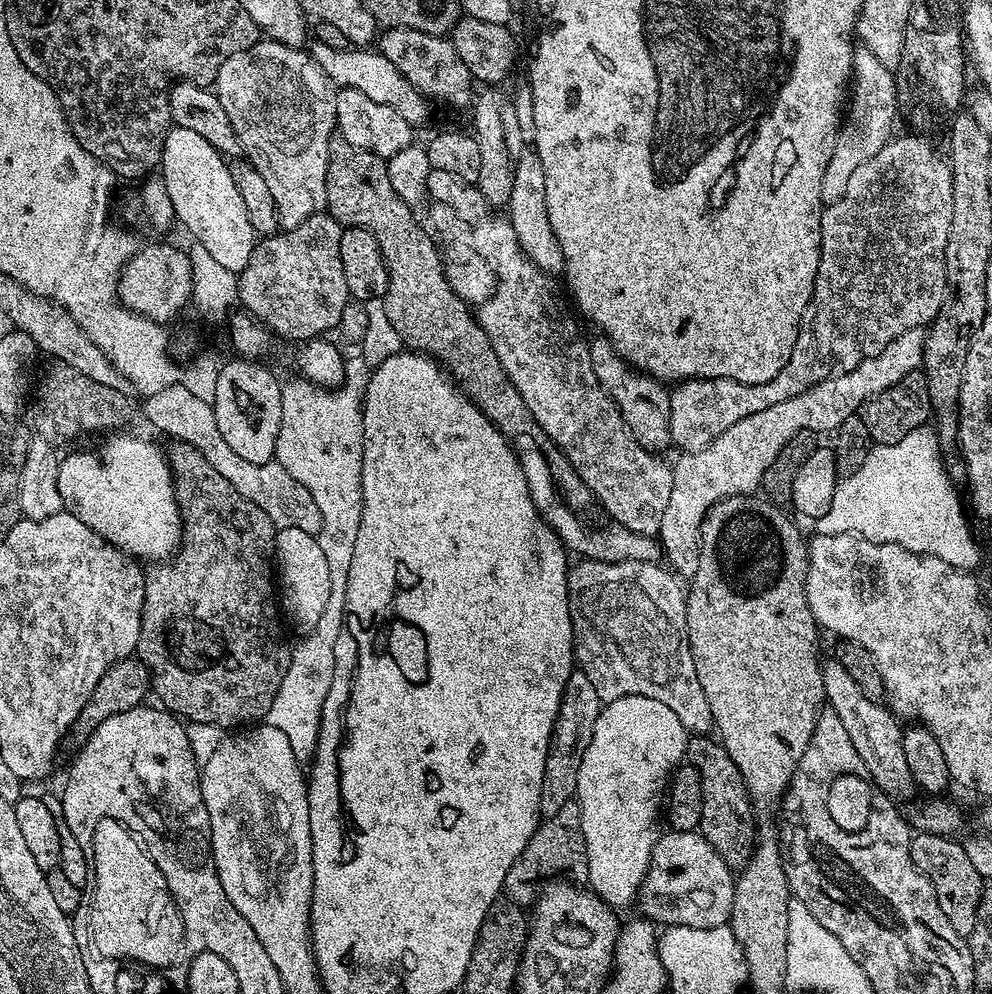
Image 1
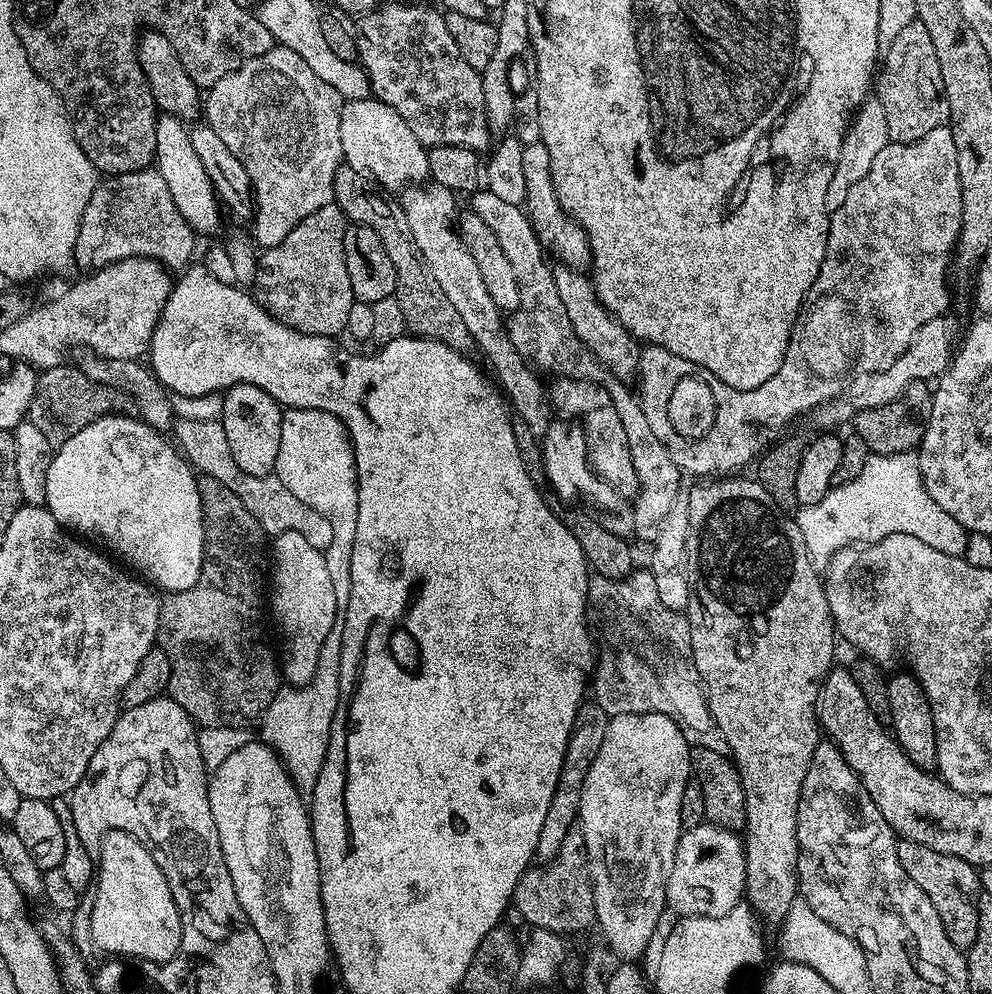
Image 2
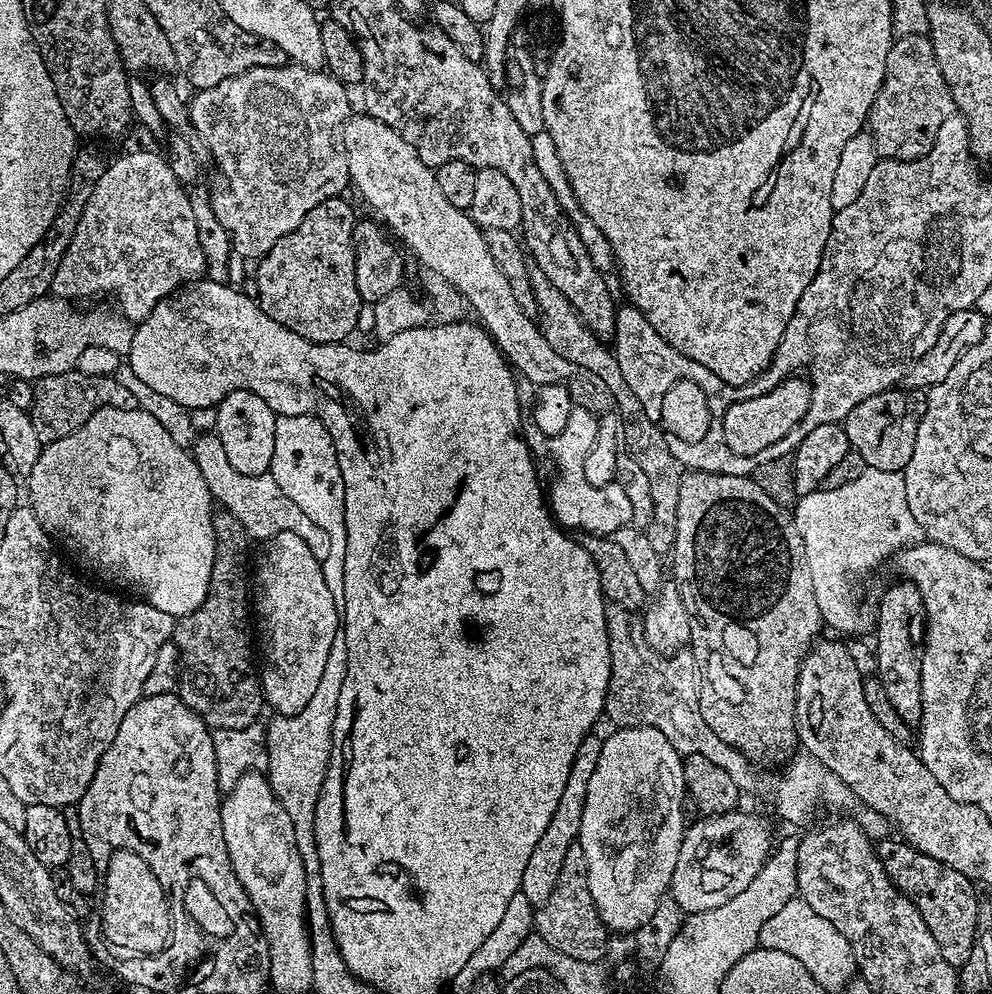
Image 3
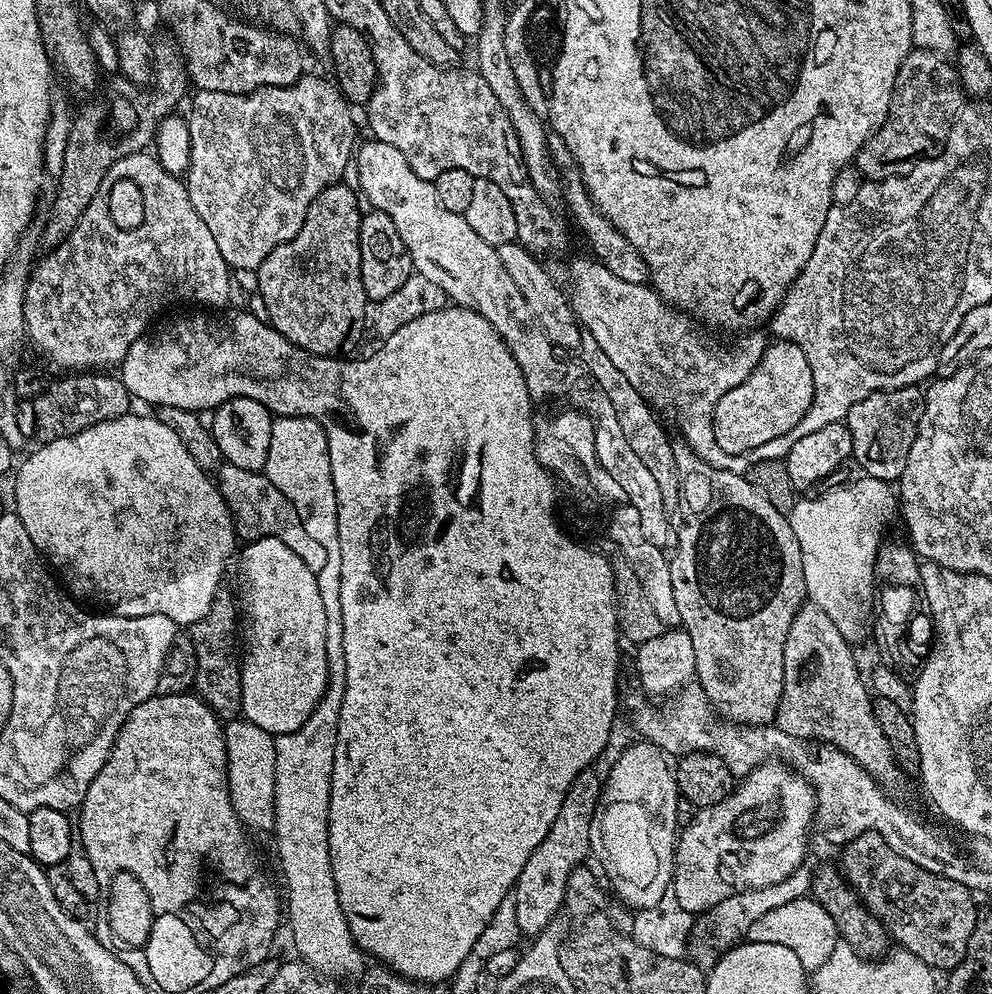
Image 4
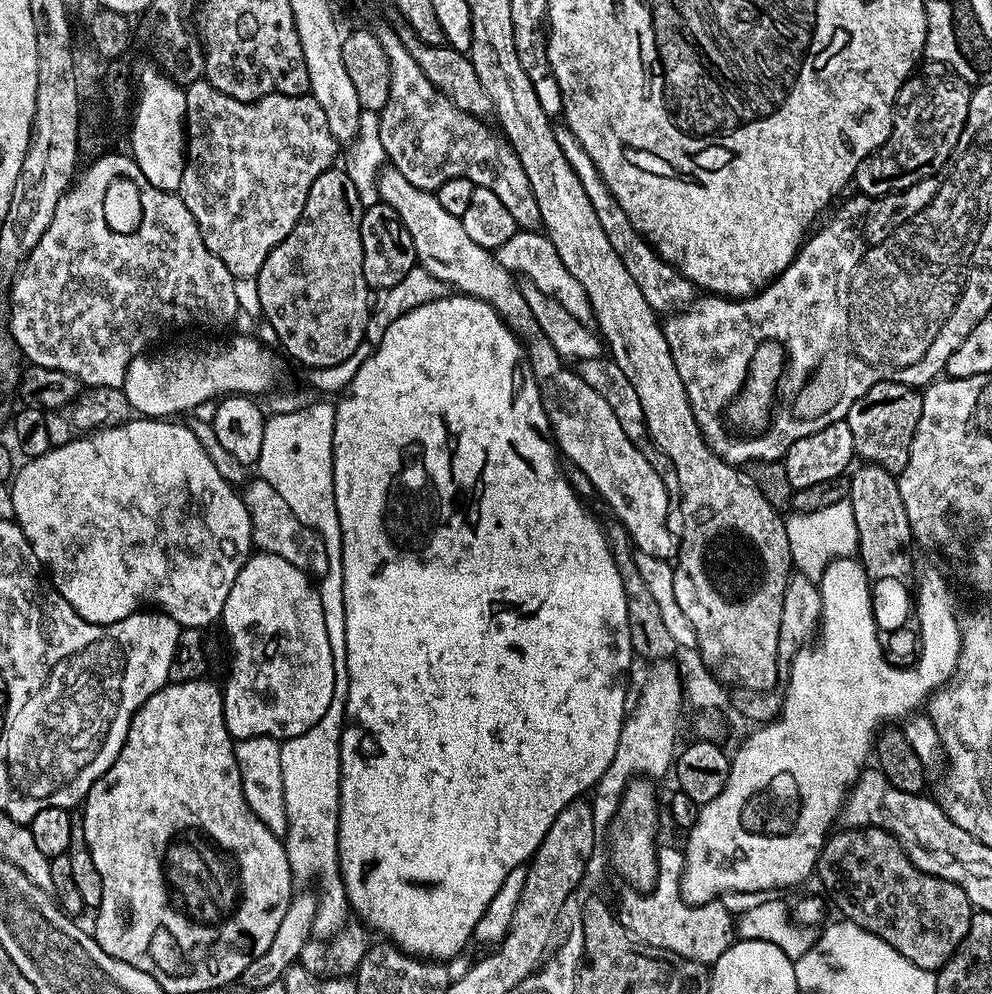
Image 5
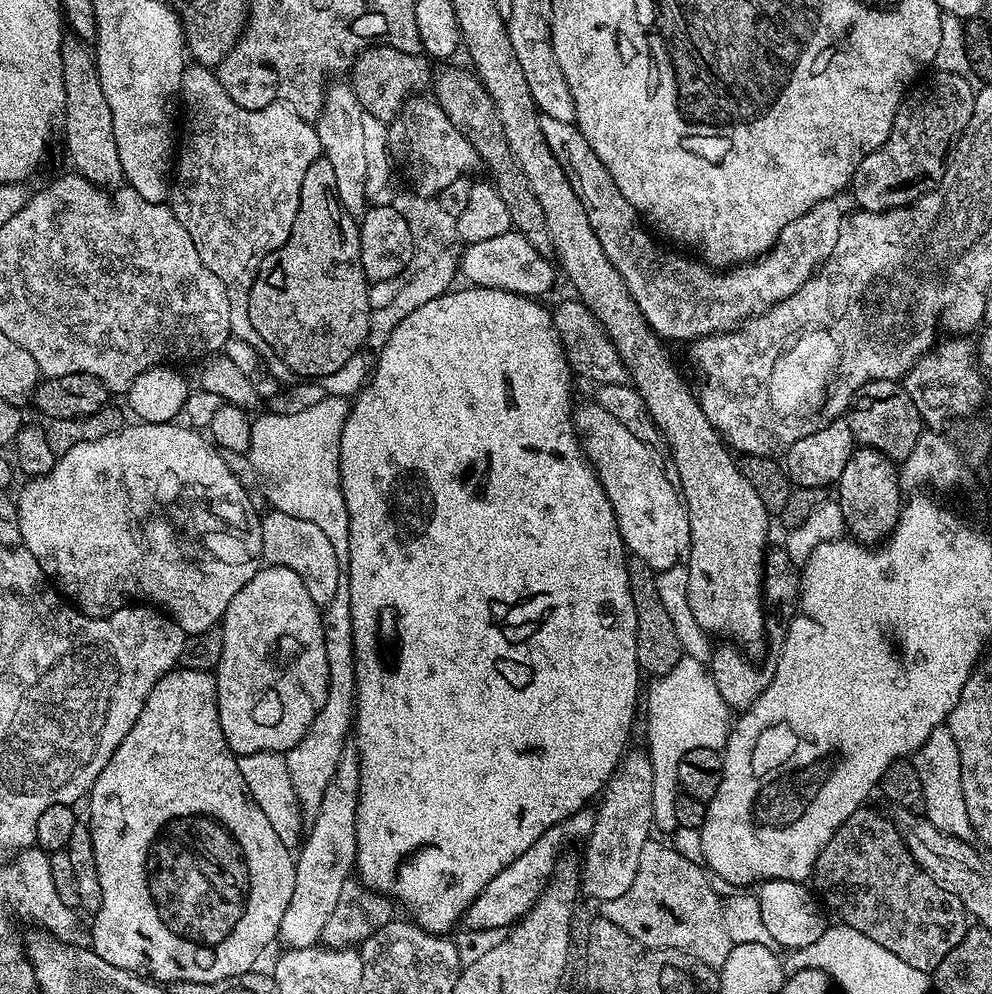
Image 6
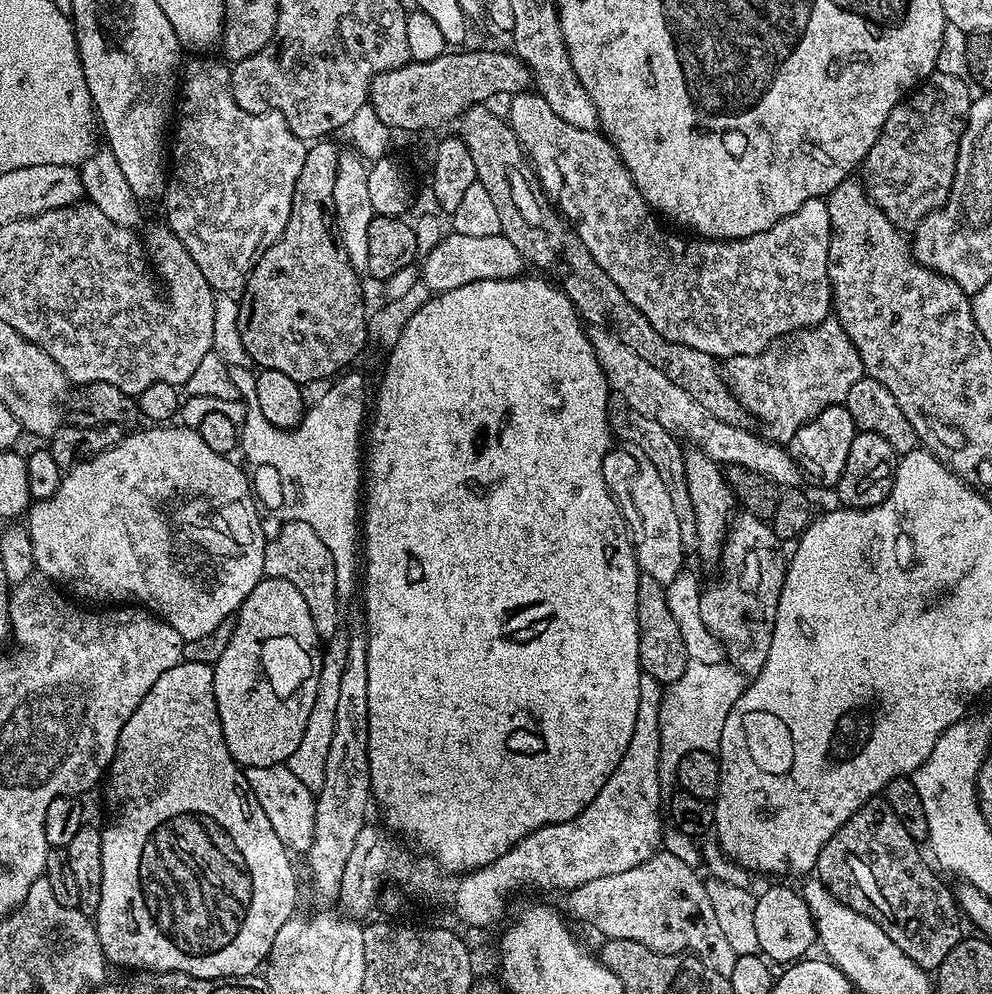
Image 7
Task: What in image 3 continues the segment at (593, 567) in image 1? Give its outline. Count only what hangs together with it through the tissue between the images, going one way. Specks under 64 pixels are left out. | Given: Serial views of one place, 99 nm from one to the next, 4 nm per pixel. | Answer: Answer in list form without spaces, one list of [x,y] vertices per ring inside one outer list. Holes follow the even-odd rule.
[[[608,608],[612,673],[604,703],[604,716],[612,726],[650,726],[654,730],[662,730],[662,734],[666,734],[670,741],[670,746],[674,746],[674,750],[678,750],[681,757],[702,754],[702,758],[707,758],[709,762],[715,762],[721,770],[726,770],[726,775],[742,794],[753,792],[756,796],[764,796],[772,788],[772,804],[788,824],[811,825],[812,815],[822,804],[828,808],[857,807],[858,801],[852,791],[835,774],[826,770],[822,762],[815,760],[806,751],[797,751],[791,757],[793,760],[789,759],[777,776],[768,778],[766,773],[756,769],[759,767],[753,761],[734,746],[730,746],[730,742],[722,742],[722,738],[718,738],[718,734],[714,734],[710,726],[706,726],[706,718],[702,718],[700,671],[691,651],[677,651],[673,660],[652,660],[654,652],[644,640],[641,621],[632,616],[635,615],[627,608]]]

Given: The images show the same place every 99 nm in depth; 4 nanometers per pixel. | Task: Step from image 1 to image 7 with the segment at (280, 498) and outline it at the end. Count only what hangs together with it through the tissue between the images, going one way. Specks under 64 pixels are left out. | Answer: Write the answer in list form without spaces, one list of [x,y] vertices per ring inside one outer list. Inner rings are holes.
[[[288,520],[280,528],[276,540],[269,539],[264,545],[264,574],[282,578],[286,582],[294,582],[306,598],[306,606],[310,610],[310,618],[314,622],[314,630],[320,635],[321,641],[327,642],[337,635],[340,624],[342,605],[336,597],[334,582],[334,558],[330,558],[330,550],[326,550],[322,538],[314,534],[314,526],[306,526],[306,522]]]

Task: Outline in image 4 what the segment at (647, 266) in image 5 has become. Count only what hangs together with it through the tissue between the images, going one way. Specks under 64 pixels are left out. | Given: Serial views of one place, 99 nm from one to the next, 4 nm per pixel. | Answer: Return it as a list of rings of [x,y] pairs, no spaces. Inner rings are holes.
[[[549,131],[548,149],[554,166],[560,172],[562,198],[568,202],[569,212],[576,218],[581,232],[588,238],[588,242],[592,246],[591,255],[599,260],[602,266],[606,266],[606,270],[610,270],[610,274],[618,274],[618,278],[622,278],[626,282],[648,284],[650,273],[646,262],[642,262],[642,254],[638,254],[638,250],[634,250],[634,246],[630,246],[630,242],[626,242],[626,234],[622,234],[622,230],[618,230],[600,213],[598,206],[586,190],[586,182],[582,178],[578,162],[574,160],[574,154],[570,154],[570,146],[566,146],[565,140],[558,138],[556,132]]]

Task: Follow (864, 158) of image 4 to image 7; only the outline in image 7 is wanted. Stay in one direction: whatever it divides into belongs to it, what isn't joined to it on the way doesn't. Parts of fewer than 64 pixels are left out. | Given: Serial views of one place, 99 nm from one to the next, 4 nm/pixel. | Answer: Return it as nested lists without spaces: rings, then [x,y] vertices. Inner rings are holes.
[[[933,72],[920,88],[909,93],[900,104],[890,112],[883,126],[882,134],[862,165],[862,183],[868,191],[868,197],[874,201],[890,218],[890,222],[901,230],[915,229],[922,218],[926,218],[935,208],[942,207],[952,192],[952,183],[956,173],[956,159],[960,149],[960,138],[967,124],[969,110],[972,108],[971,87],[965,80],[954,78],[950,74]]]

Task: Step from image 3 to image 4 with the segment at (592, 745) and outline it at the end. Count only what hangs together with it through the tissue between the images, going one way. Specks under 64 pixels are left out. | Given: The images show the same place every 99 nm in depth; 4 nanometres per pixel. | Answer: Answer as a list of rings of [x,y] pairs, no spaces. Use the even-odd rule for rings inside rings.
[[[589,770],[578,774],[574,782],[570,782],[570,790],[566,790],[566,798],[562,798],[562,807],[558,809],[558,818],[550,826],[546,838],[538,842],[534,854],[530,854],[530,862],[522,866],[522,874],[518,874],[514,895],[516,905],[514,915],[518,917],[518,926],[525,937],[535,938],[545,926],[564,907],[566,882],[575,868],[589,859],[590,822],[600,804],[601,777]]]

